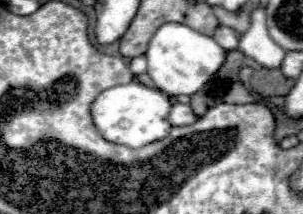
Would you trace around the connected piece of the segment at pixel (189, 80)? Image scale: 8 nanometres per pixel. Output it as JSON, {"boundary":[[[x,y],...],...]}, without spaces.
{"boundary":[[[165,23],[151,37],[145,51],[147,75],[151,77],[155,87],[167,95],[193,95],[217,73],[217,69],[225,61],[225,55],[225,49],[219,47],[213,37],[197,33],[183,23]]]}

